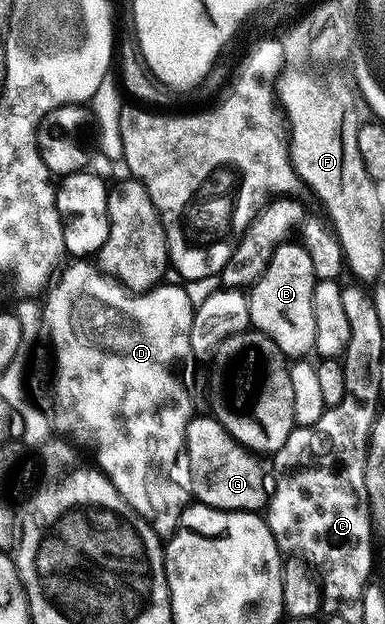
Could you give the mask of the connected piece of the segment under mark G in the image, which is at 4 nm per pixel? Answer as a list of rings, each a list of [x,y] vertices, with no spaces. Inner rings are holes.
[[[209,414],[191,418],[186,430],[184,463],[190,466],[189,490],[193,498],[205,507],[221,511],[261,512],[268,503],[268,479],[262,476],[259,456],[238,443]],[[199,418],[199,419],[198,419]]]

